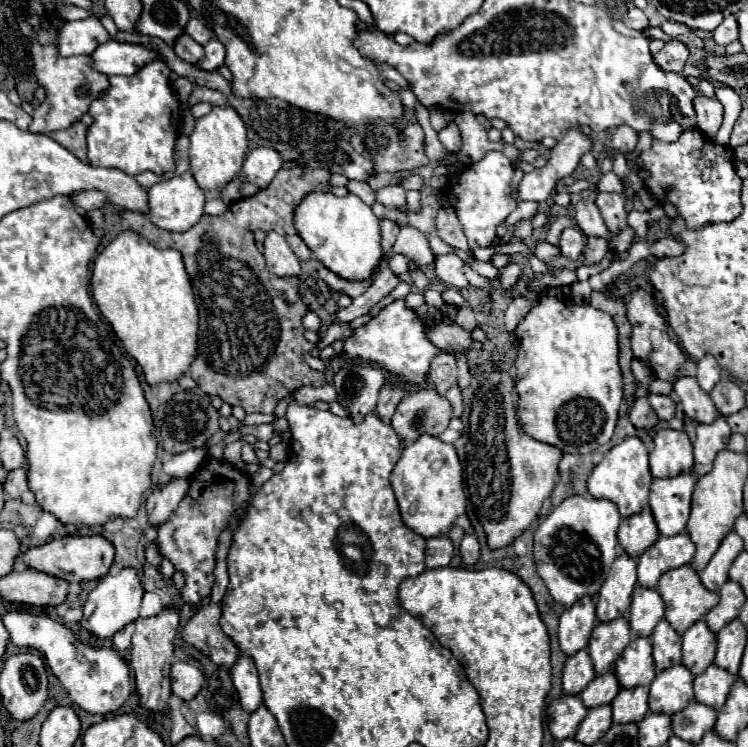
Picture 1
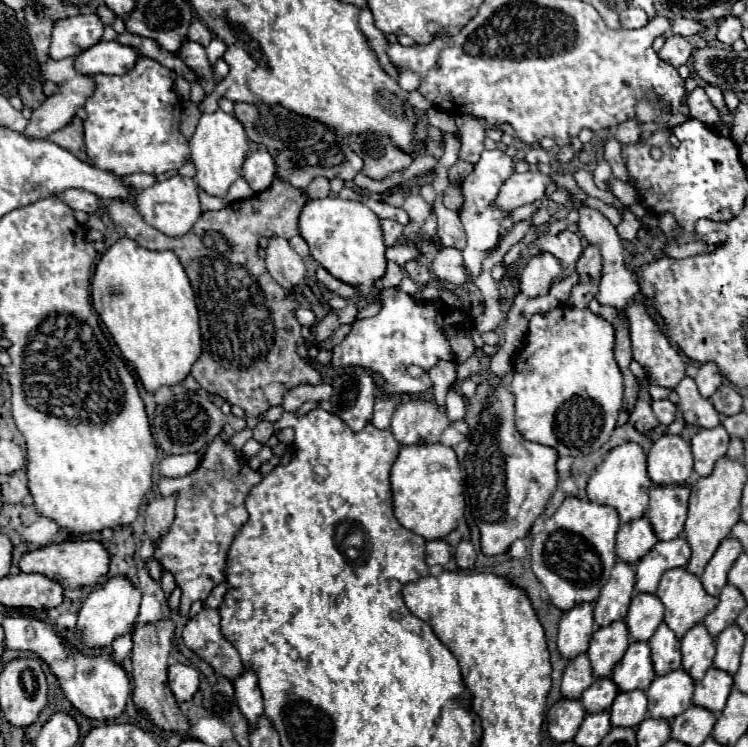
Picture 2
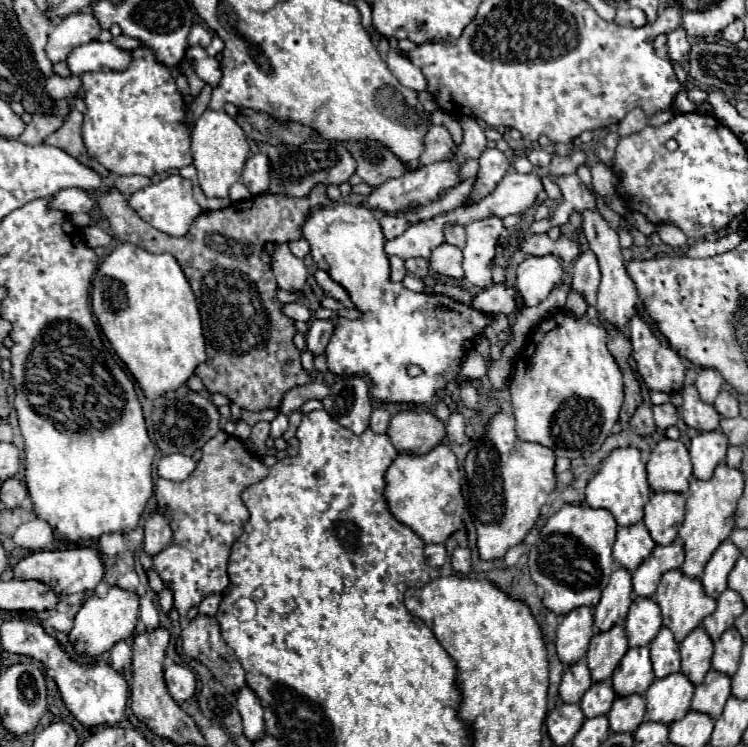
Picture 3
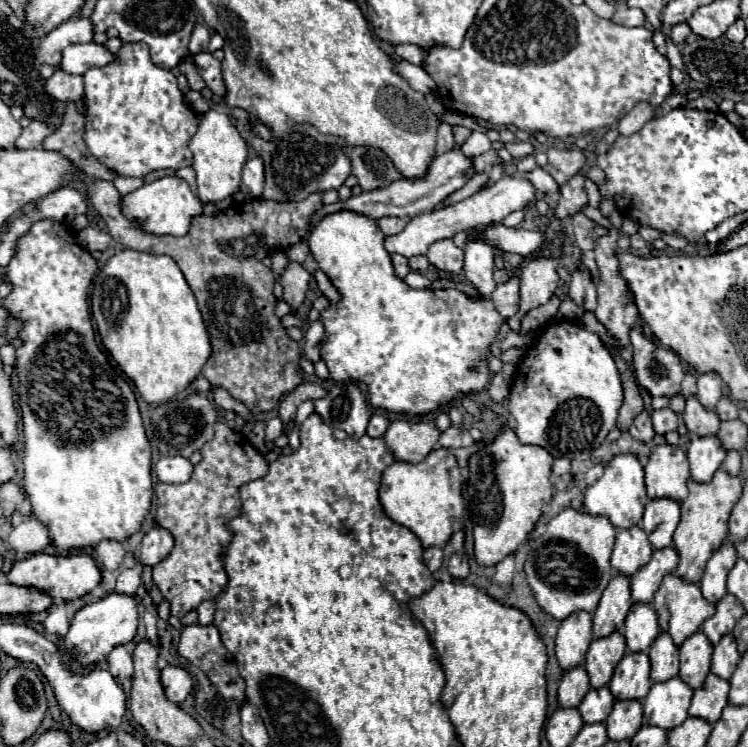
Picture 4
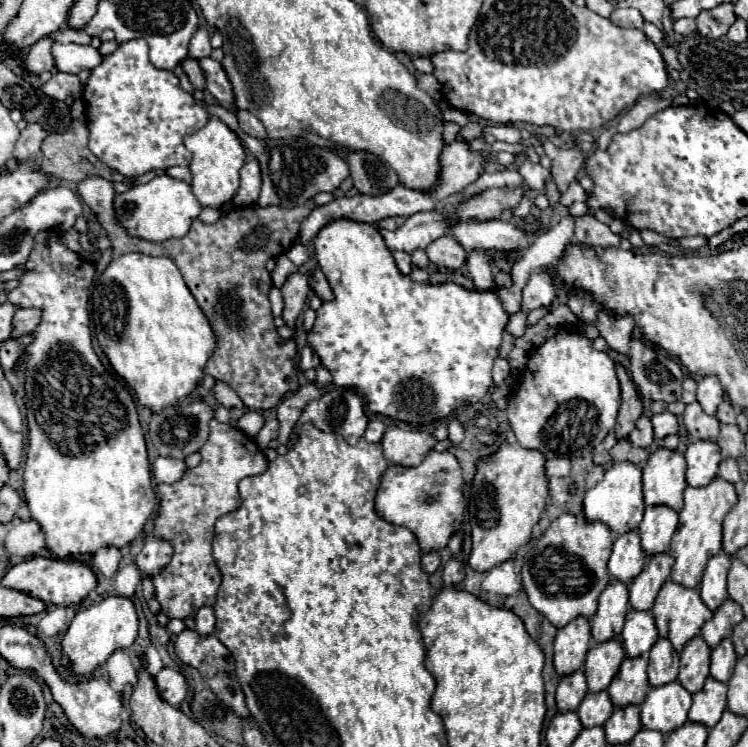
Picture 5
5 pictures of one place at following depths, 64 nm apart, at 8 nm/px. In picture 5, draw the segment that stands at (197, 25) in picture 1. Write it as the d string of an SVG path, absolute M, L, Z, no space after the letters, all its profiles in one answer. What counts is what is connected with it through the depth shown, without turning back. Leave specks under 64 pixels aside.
M198 28L196 36L194 36L192 42L190 42L190 58L200 60L200 58L210 56L210 52L212 52L212 46L210 46L210 34L206 32L206 28Z

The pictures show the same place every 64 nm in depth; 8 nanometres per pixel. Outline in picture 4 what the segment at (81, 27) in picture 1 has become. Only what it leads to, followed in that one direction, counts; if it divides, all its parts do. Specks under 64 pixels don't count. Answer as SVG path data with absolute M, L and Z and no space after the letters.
M70 18L40 40L34 62L56 68L60 64L60 52L66 46L78 42L92 42L92 36L92 22L88 18Z

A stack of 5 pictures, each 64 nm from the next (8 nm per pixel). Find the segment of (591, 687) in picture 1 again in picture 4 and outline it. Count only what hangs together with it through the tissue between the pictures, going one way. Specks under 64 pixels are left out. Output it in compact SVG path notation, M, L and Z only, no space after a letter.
M604 686L598 690L590 690L584 696L584 700L578 706L578 712L586 724L596 724L608 718L608 714L612 712L612 706L614 706L614 696Z

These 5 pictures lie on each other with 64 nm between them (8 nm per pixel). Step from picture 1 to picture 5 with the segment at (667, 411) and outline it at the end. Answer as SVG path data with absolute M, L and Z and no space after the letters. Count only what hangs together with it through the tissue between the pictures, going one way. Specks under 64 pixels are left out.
M670 412L654 414L650 422L652 422L652 428L654 428L654 436L656 438L664 438L668 434L678 434L678 420Z

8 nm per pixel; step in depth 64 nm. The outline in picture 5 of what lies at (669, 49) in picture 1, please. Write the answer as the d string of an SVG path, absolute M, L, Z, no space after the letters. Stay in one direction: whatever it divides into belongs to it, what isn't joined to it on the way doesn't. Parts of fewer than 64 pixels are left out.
M678 18L678 20L674 20L674 30L680 36L688 36L688 34L696 32L696 20L694 18Z

